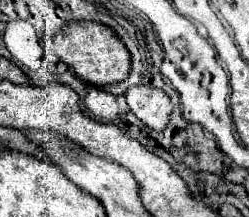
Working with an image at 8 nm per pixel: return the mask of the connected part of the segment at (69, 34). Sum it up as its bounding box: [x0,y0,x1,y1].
[52,20,130,86]

